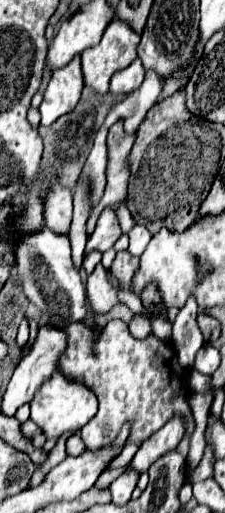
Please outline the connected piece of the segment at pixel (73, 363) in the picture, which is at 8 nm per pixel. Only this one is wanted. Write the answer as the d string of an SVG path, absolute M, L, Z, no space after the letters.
M48 320L46 324L66 332L66 352L60 356L62 370L70 376L82 376L84 386L88 386L100 402L98 414L80 430L80 438L88 450L98 450L100 446L110 444L128 420L134 422L128 438L130 442L144 442L176 414L186 420L186 434L194 432L192 410L186 402L188 370L180 368L170 344L160 342L154 334L144 340L136 340L122 320L112 320L106 328L102 328L98 342L90 342L90 328L78 322L56 326Z

